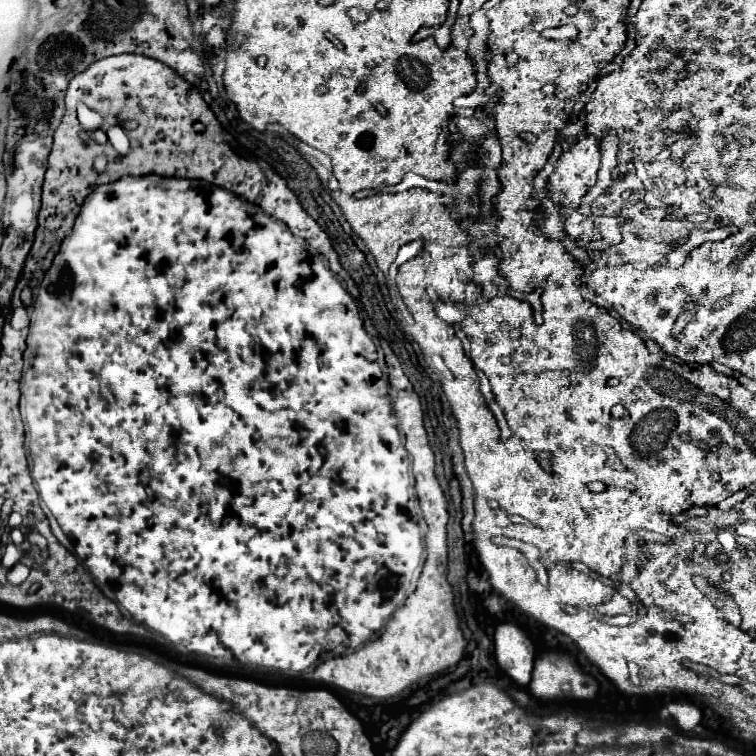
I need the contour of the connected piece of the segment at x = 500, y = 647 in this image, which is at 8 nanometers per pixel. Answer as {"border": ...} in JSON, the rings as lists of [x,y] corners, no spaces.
{"border":[[[512,623],[498,625],[494,633],[494,651],[498,665],[510,675],[510,679],[514,679],[518,685],[530,683],[534,655],[530,651],[530,641],[522,629]]]}

